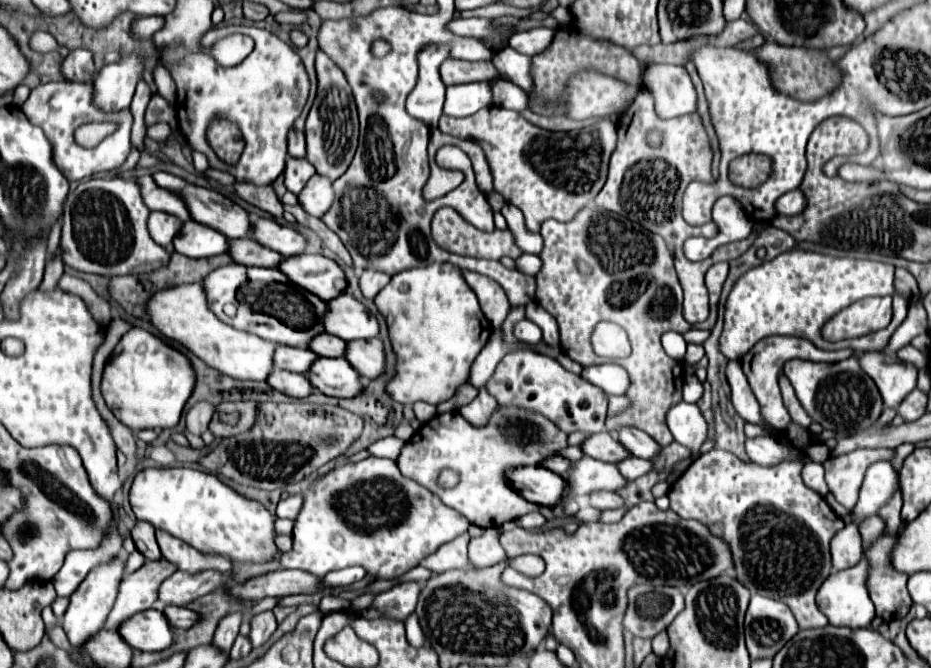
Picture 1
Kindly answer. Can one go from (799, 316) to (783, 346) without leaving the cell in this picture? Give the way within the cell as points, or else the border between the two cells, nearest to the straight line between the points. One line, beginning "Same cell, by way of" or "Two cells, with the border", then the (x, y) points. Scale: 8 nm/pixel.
Two cells, with the border (752, 350), (754, 345), (757, 345), (766, 337), (771, 337), (772, 335), (791, 335), (809, 339), (818, 349), (842, 350), (850, 348), (855, 352)

